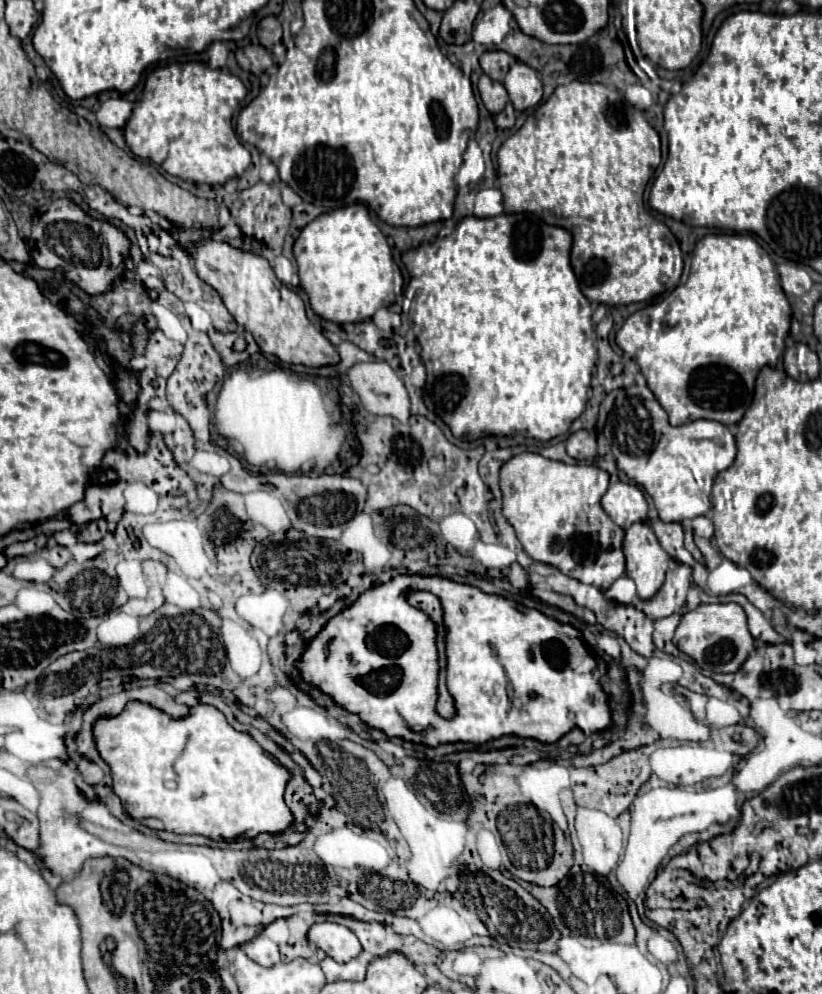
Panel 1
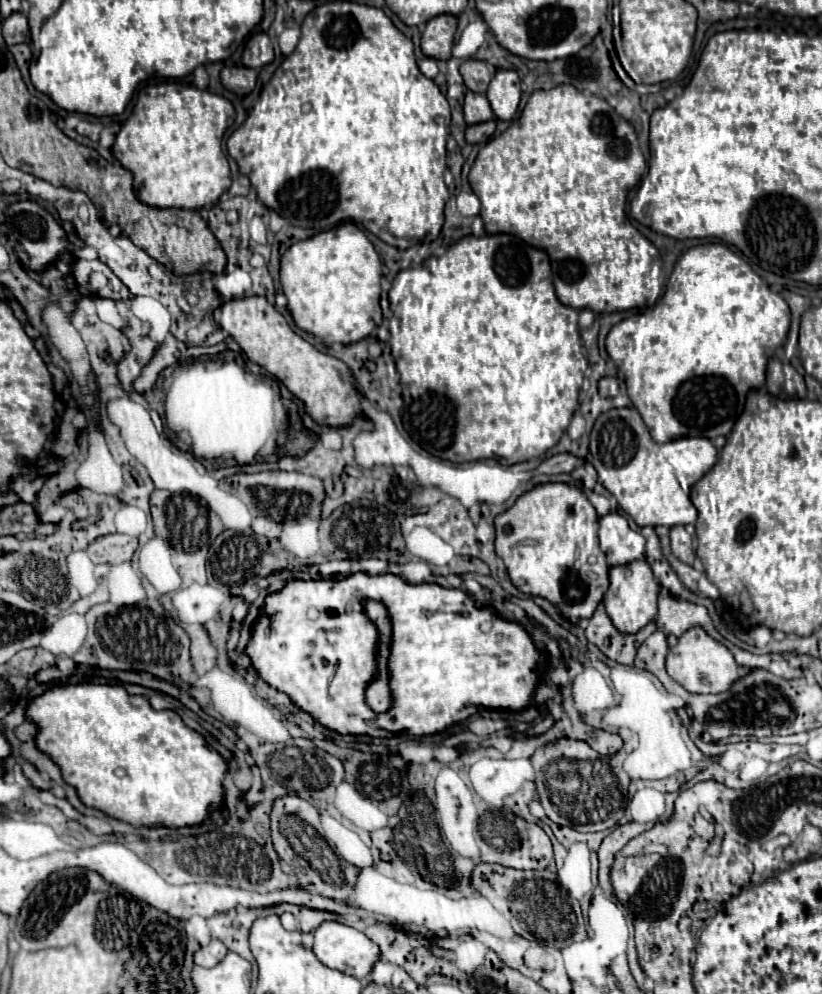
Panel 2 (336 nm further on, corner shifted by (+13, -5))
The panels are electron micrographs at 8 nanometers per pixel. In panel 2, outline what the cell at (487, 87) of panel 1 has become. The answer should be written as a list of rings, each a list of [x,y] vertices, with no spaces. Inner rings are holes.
[[[466,91],[466,101],[464,101],[464,119],[468,125],[474,125],[474,123],[484,123],[484,121],[490,121],[494,119],[494,113],[492,113],[492,107],[488,103],[488,99],[480,93],[472,93],[472,91]]]

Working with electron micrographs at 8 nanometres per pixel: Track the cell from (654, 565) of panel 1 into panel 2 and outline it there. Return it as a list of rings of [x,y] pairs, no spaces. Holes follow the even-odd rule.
[[[638,559],[630,565],[624,567],[612,567],[610,569],[610,587],[604,595],[604,605],[606,605],[606,613],[612,619],[614,627],[620,633],[638,633],[642,627],[646,627],[646,623],[650,623],[656,613],[658,613],[658,583],[654,579],[654,573],[650,571],[650,565],[646,563],[646,559]]]

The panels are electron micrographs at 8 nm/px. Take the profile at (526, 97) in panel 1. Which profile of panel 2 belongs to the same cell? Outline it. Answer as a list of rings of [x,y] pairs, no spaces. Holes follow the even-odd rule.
[[[498,69],[496,75],[490,81],[488,87],[488,101],[492,105],[492,111],[498,119],[510,121],[516,115],[518,103],[520,103],[520,77],[516,71],[504,71]]]

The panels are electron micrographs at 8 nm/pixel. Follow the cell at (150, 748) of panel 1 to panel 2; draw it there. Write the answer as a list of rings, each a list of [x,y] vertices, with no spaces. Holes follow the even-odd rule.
[[[78,683],[78,685],[56,685],[46,689],[40,697],[34,697],[28,703],[26,709],[26,719],[30,719],[32,723],[38,723],[38,739],[34,739],[38,743],[38,749],[46,755],[50,755],[50,759],[54,759],[54,763],[58,763],[60,771],[62,771],[62,779],[66,779],[68,785],[72,785],[80,797],[80,801],[86,807],[96,807],[100,811],[104,811],[108,817],[120,819],[120,821],[128,821],[132,825],[166,825],[166,827],[184,827],[184,825],[198,825],[208,817],[208,807],[220,807],[222,799],[224,799],[224,789],[222,789],[222,779],[226,773],[226,763],[224,759],[206,745],[204,737],[192,729],[188,729],[182,719],[178,717],[178,713],[174,711],[156,711],[150,707],[146,697],[140,695],[128,695],[126,689],[122,685],[94,685],[94,683]]]

